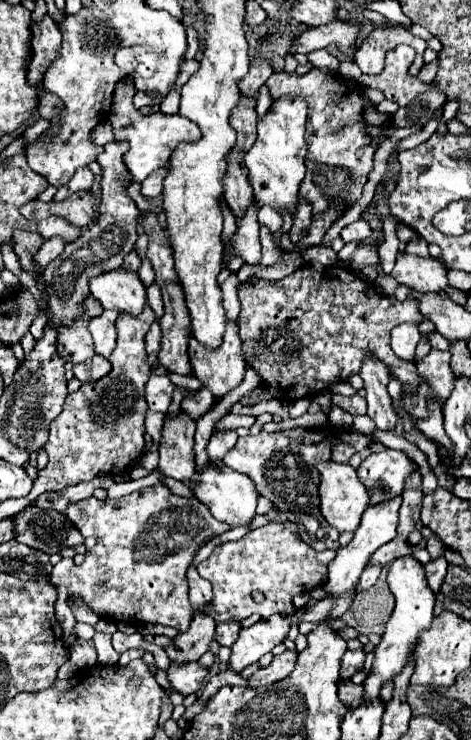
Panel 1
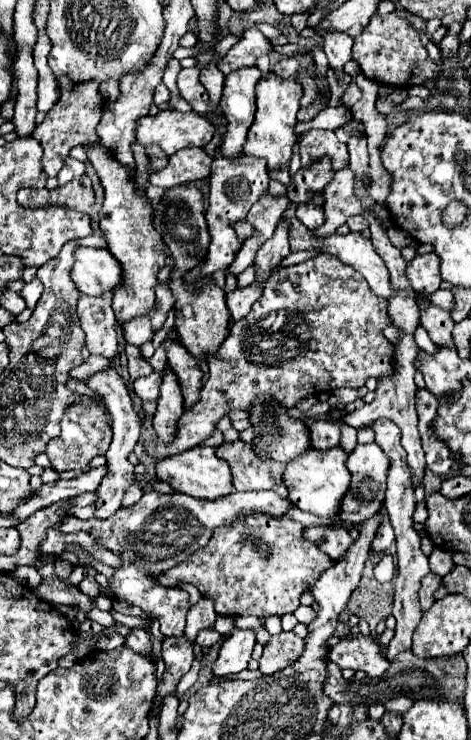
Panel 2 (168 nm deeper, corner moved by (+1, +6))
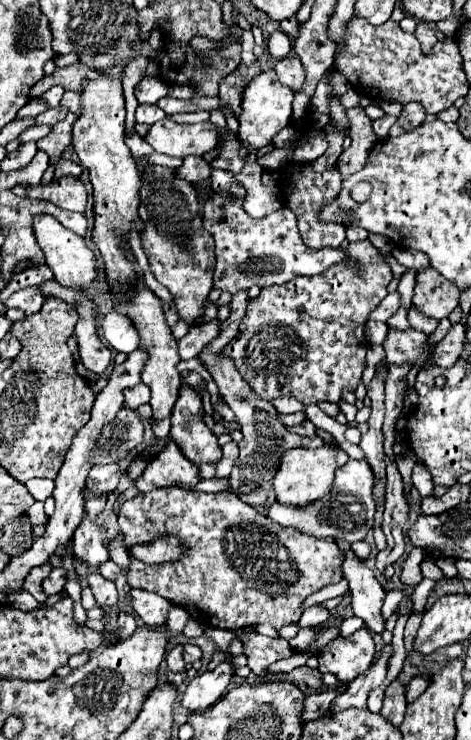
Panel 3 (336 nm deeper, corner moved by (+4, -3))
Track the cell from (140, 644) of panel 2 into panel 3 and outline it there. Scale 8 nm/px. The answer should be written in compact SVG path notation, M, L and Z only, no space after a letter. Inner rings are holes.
M121 611L119 617L117 617L117 625L119 625L119 639L127 639L129 635L133 635L133 629L137 629L137 621L131 613L125 613Z

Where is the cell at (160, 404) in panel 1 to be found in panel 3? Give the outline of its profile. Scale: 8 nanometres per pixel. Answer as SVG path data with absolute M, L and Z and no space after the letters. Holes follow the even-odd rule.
M139 383L131 389L125 389L123 393L125 393L125 407L129 407L129 409L137 409L139 405L149 403L149 399L151 399L149 387L145 387L145 383Z

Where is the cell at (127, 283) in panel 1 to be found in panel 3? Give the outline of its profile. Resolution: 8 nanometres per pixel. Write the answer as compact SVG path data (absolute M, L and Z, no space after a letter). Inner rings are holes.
M37 215L35 221L33 221L33 231L35 231L35 237L37 237L37 243L39 247L43 249L45 253L45 263L47 267L53 271L55 275L55 281L63 287L69 287L69 289L87 289L99 275L99 269L97 269L97 257L95 253L85 245L83 237L75 235L73 231L65 229L55 217L51 215Z

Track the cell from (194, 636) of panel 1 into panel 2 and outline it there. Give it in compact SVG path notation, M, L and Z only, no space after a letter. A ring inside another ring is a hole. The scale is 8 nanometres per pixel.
M164 638L162 642L162 658L166 664L166 672L162 674L162 680L156 688L156 696L152 700L152 708L150 708L150 716L158 714L164 698L170 694L176 694L176 686L180 682L180 678L190 670L190 664L194 660L192 656L192 642L188 642L186 638Z

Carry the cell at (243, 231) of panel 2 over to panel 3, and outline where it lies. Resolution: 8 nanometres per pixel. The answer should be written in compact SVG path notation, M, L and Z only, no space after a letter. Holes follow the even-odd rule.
M241 185L231 187L231 197L221 197L211 193L211 199L203 209L203 227L215 239L215 275L213 287L219 291L237 293L239 289L249 289L253 285L269 287L291 281L297 275L319 275L333 265L353 263L355 271L361 273L361 267L351 259L343 247L323 247L323 251L313 251L301 243L297 231L297 217L289 207L283 207L275 213L269 213L265 219L251 219L243 209L245 189Z

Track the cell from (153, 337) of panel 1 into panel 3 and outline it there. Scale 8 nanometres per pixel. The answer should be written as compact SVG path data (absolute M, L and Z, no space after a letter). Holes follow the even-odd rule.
M111 311L103 317L103 337L115 349L131 353L139 347L139 335L135 323L117 311Z

